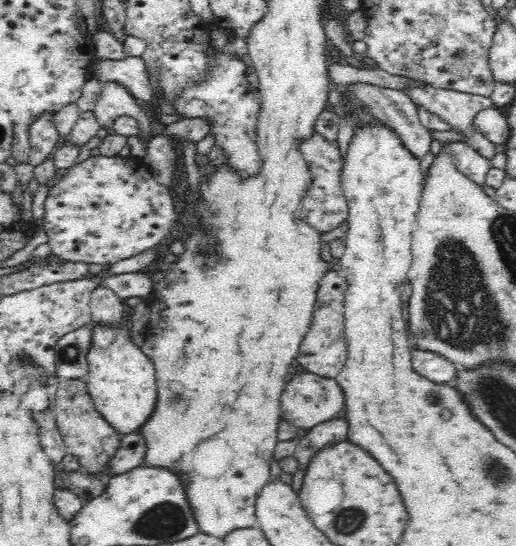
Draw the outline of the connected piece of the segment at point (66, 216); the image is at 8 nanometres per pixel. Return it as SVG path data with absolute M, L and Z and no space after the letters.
M91 155L87 160L73 165L68 168L65 174L61 175L56 182L55 186L49 187L49 195L45 199L44 208L45 216L43 216L43 228L47 237L49 238L49 249L53 251L60 259L71 262L83 262L83 263L95 263L95 264L107 264L115 263L120 259L127 259L133 257L142 251L154 248L169 232L171 228L171 216L175 210L175 205L171 200L171 189L162 184L159 184L153 177L149 170L145 170L145 162L142 159L136 159L132 156L120 157L117 156L93 156Z

